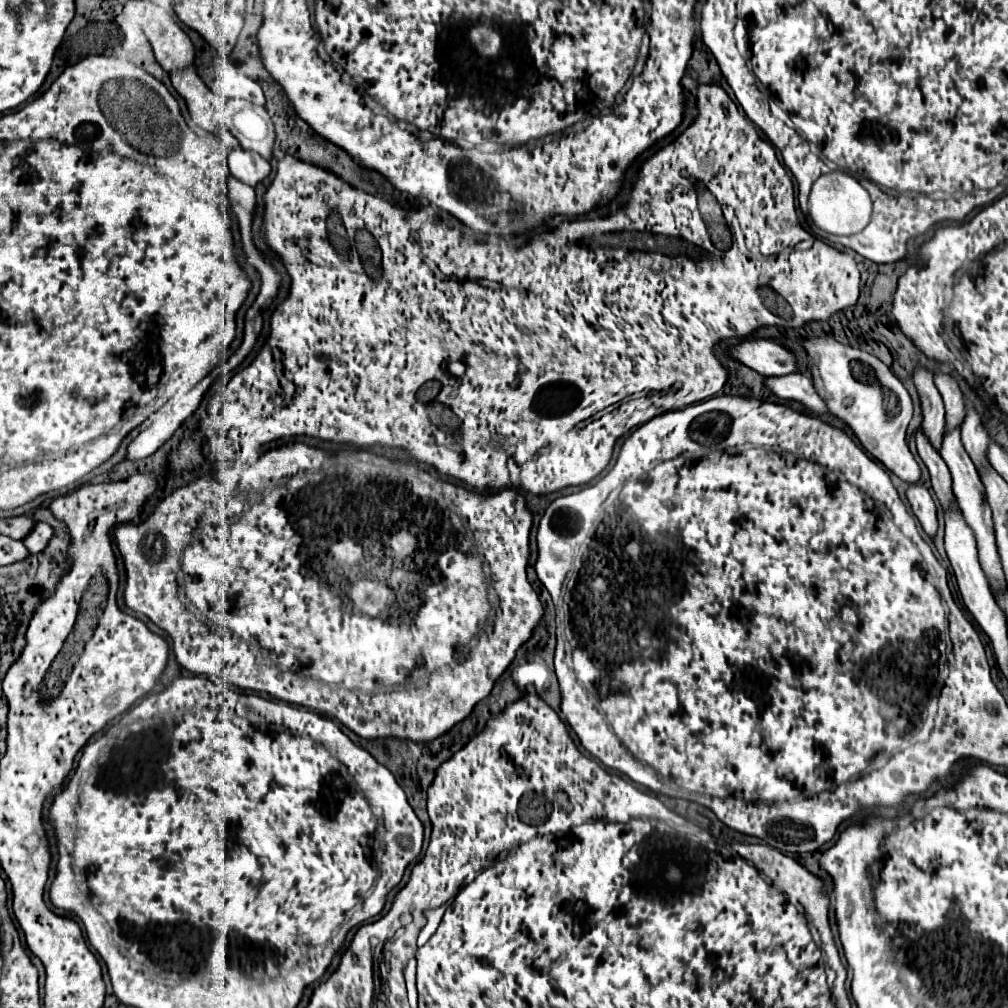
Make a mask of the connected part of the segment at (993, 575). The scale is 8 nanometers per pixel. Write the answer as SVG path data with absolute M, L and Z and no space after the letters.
M954 428L954 432L946 432L944 434L944 440L942 440L942 446L940 446L940 456L944 458L946 466L950 468L950 474L952 474L952 490L954 490L954 496L956 500L960 500L960 508L962 508L962 514L968 522L968 526L974 530L976 534L976 542L978 542L978 558L980 558L980 564L982 564L982 570L986 572L988 576L988 582L992 588L998 588L998 586L1006 586L1006 580L1004 580L1004 572L1002 572L1002 564L1000 564L1000 558L998 558L998 552L996 552L996 542L994 542L994 528L992 528L992 512L990 512L990 506L984 498L984 486L980 482L980 476L970 460L970 456L964 452L964 446L962 446L962 440L960 440L960 428Z

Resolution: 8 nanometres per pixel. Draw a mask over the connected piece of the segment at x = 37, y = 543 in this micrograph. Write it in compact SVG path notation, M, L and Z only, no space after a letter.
M36 522L36 528L32 528L32 532L22 542L32 554L36 554L36 552L42 552L46 548L50 538L52 538L52 528L44 522Z

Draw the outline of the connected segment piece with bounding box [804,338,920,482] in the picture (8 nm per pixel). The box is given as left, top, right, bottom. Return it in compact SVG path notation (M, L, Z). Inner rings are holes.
M832 338L804 340L804 348L808 352L808 370L812 372L814 386L820 392L820 396L826 400L830 412L840 420L844 420L858 436L862 446L874 458L878 458L888 470L892 470L898 478L902 478L904 482L918 482L920 466L916 460L912 460L912 452L908 450L908 444L906 444L906 428L912 420L912 398L906 392L904 384L876 356L838 344ZM856 364L870 366L876 372L876 384L864 384L858 376L854 376ZM882 388L890 388L898 396L900 412L894 418L888 416L888 410L882 402Z

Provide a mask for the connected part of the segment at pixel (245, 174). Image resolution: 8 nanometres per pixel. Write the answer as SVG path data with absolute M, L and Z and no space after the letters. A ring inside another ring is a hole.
M234 148L228 152L228 162L232 176L246 182L248 186L256 186L260 180L264 180L270 174L268 160L264 160L258 152L252 150Z

